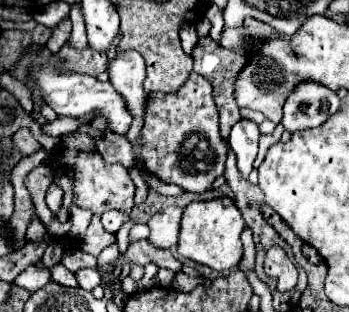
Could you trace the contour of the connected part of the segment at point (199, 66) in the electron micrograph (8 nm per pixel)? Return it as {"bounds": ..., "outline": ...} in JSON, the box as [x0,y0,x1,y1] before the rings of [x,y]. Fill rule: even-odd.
{"bounds":[192,38,244,138],"outline":[[[200,38],[192,50],[192,58],[194,70],[210,80],[214,88],[214,102],[220,112],[220,134],[222,138],[228,138],[232,124],[240,120],[238,104],[232,92],[234,78],[240,72],[244,60],[240,56],[236,58],[234,52],[218,48],[218,42],[214,42],[212,38]]]}

